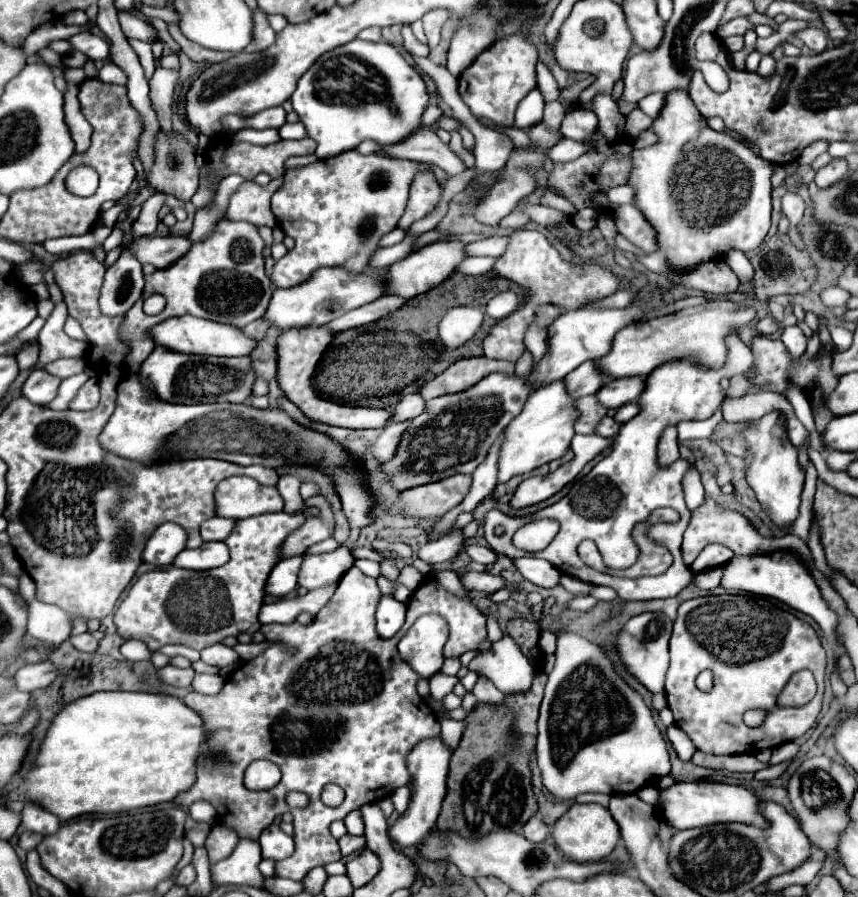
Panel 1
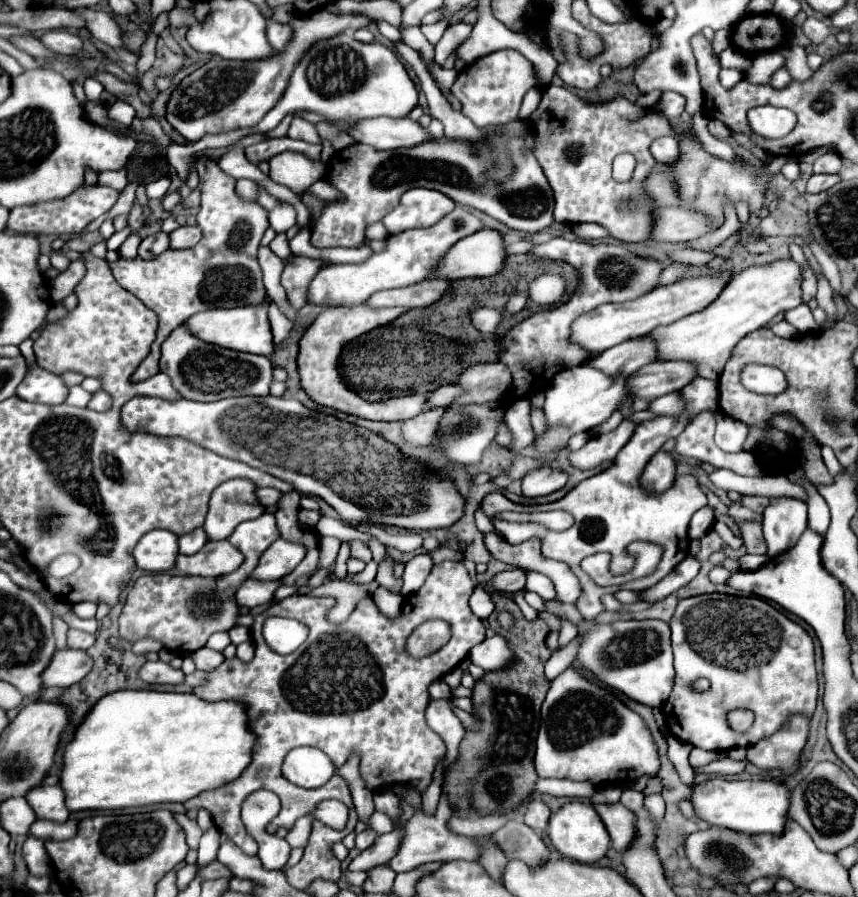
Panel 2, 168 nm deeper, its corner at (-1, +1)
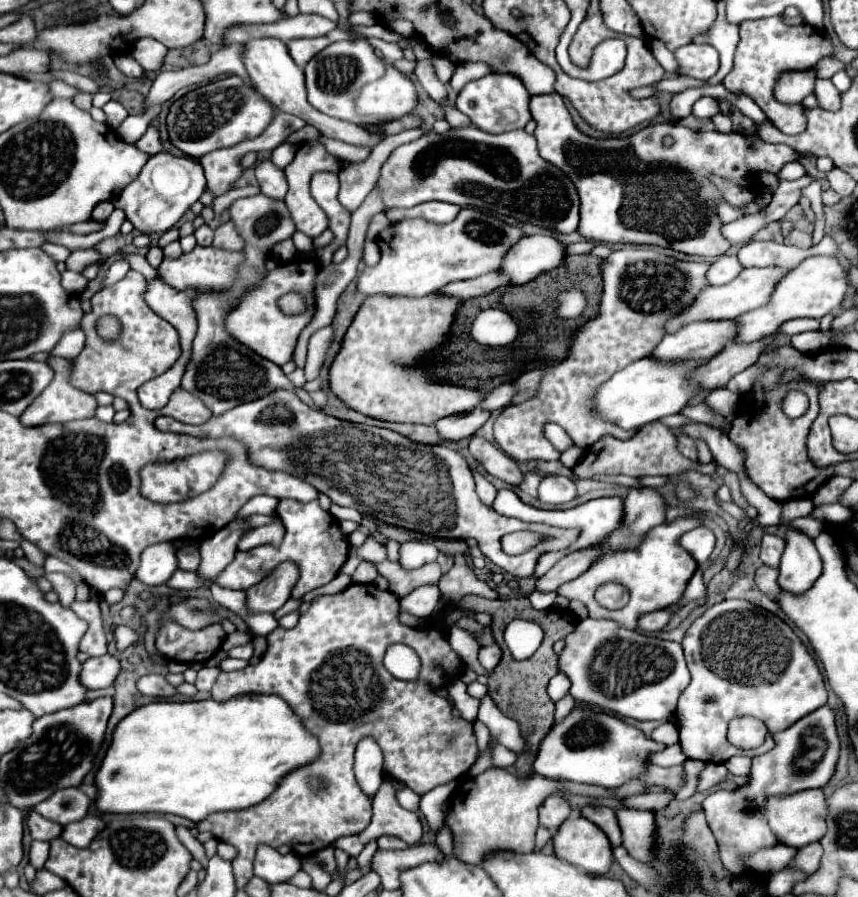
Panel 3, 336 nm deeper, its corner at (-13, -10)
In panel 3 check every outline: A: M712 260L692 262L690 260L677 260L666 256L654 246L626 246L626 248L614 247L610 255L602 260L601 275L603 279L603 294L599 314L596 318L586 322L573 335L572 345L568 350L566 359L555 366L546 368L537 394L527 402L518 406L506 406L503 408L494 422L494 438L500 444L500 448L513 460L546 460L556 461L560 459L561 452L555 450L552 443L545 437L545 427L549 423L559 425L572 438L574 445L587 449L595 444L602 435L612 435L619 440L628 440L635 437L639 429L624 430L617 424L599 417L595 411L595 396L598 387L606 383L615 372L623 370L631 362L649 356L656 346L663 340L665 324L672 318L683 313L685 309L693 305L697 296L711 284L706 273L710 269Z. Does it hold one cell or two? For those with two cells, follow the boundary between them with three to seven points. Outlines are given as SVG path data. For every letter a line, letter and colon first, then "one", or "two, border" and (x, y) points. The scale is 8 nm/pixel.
A: one

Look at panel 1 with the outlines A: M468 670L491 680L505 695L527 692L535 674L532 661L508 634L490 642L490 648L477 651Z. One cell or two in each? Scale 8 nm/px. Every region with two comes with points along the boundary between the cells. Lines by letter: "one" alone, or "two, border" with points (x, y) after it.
A: one

